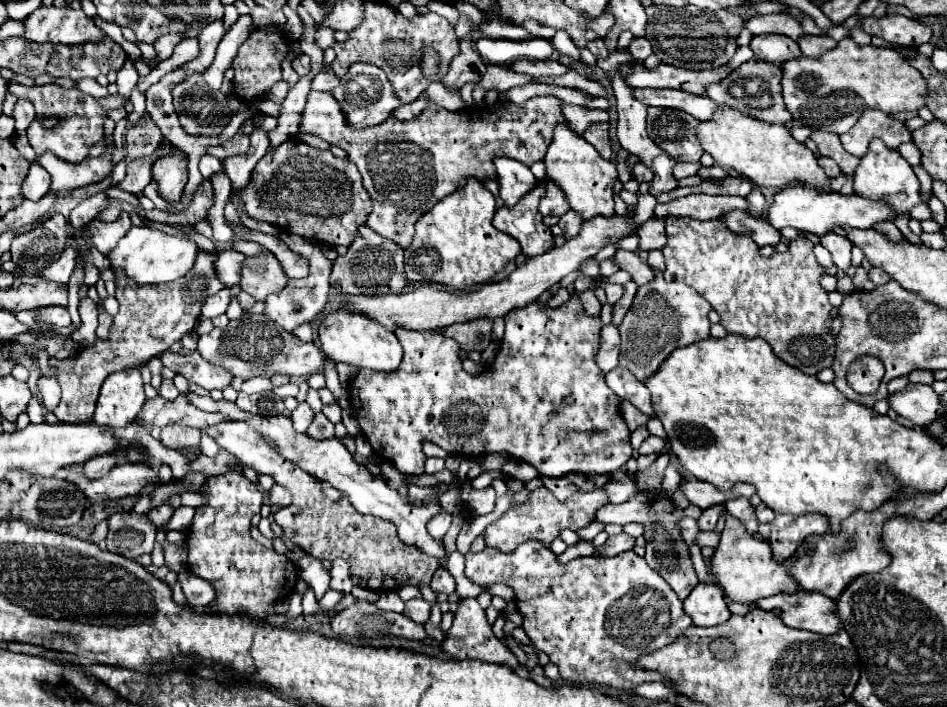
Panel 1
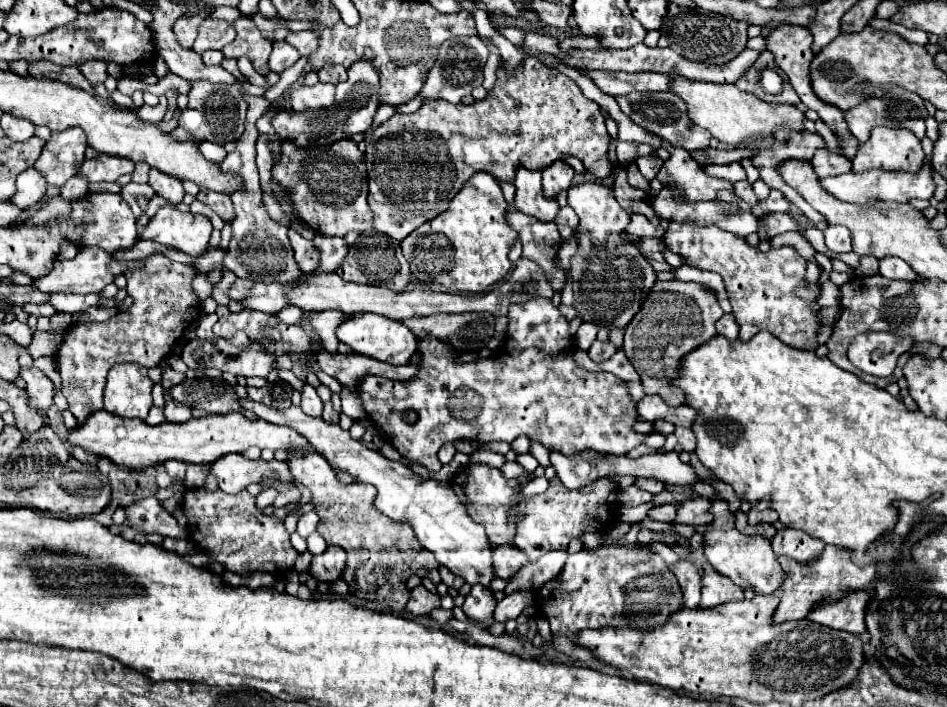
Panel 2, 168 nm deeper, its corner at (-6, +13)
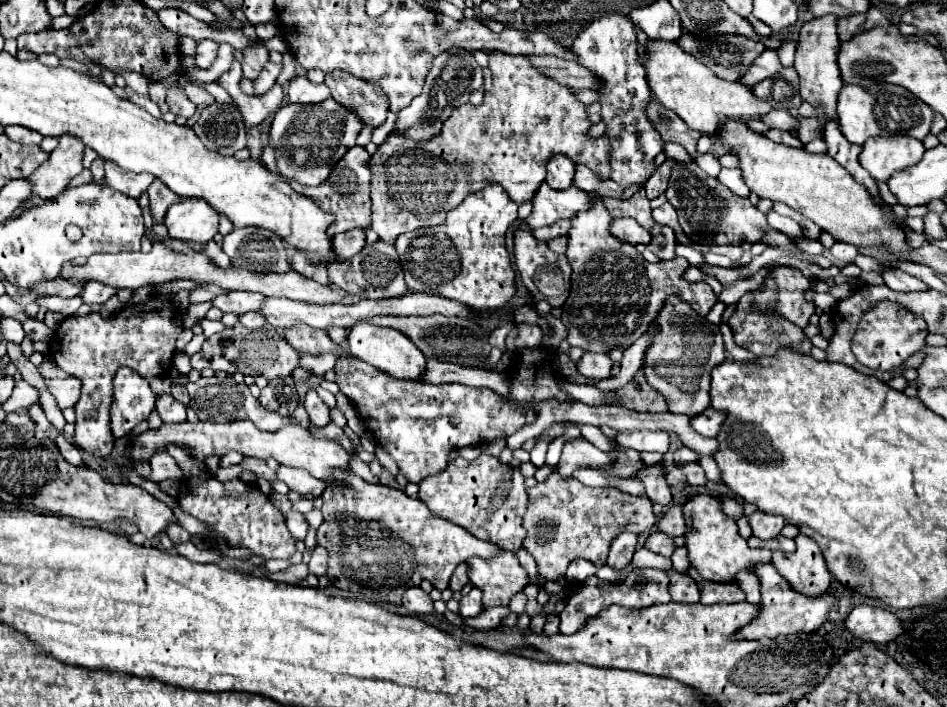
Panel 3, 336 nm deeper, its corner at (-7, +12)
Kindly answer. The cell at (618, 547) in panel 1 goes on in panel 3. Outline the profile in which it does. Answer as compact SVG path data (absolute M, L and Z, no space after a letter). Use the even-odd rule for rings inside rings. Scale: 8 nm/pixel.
M654 531L646 537L644 541L644 547L658 553L658 555L664 555L664 557L672 557L676 545L674 545L674 537L666 535L666 533L660 533L660 531Z

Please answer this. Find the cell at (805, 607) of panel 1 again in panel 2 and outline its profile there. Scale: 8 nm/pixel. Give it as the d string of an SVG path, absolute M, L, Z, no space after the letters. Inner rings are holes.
M849 592L841 600L827 600L815 606L809 612L809 620L821 626L829 626L835 630L845 630L851 634L863 634L865 628L865 612L867 612L869 592Z

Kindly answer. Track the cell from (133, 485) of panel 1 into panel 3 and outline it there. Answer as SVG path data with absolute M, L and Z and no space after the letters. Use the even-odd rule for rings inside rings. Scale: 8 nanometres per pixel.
M280 465L278 471L276 471L276 477L280 481L284 481L292 491L300 493L300 495L306 495L306 497L320 497L322 491L326 489L326 483L312 477L308 471L304 469L296 469L296 467L286 467L286 465Z

